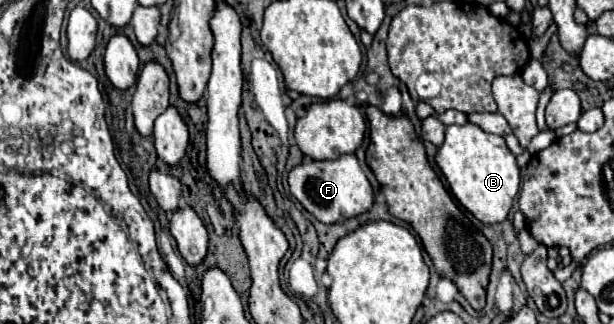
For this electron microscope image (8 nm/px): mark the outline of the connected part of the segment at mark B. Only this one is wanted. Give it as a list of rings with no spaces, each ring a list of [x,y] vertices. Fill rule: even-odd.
[[[450,125],[446,139],[436,153],[436,165],[450,183],[454,197],[484,225],[502,223],[512,209],[520,185],[520,167],[504,139],[482,131],[478,125]]]

